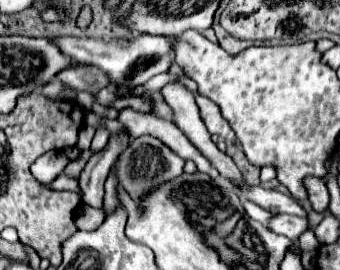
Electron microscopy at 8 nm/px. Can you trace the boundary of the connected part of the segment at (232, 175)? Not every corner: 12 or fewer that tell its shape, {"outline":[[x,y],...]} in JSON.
{"outline":[[180,83],[162,89],[176,127],[220,175],[244,183],[200,119],[194,93]]}

